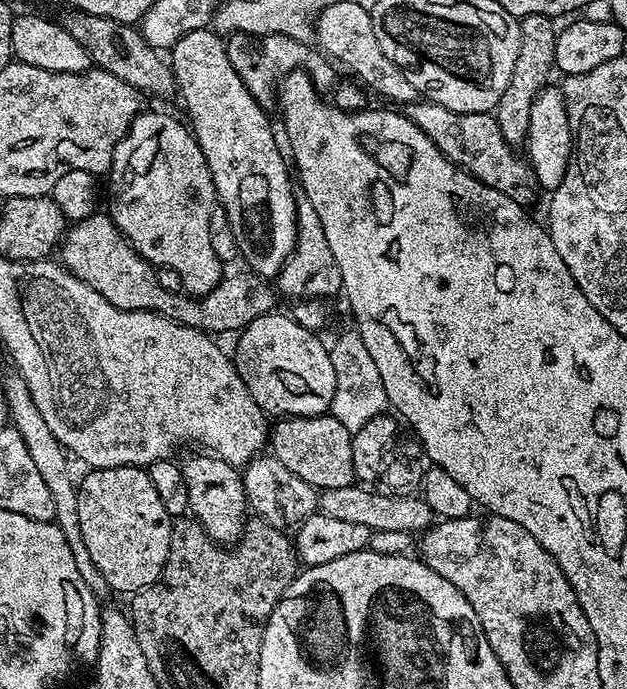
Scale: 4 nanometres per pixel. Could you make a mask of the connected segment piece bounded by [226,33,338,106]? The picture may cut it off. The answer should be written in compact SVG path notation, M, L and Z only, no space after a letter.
M234 33L227 37L226 47L230 66L234 66L234 70L238 70L238 78L242 78L242 82L250 90L252 97L261 106L268 106L271 100L273 103L277 99L280 81L297 69L307 72L312 78L312 83L320 90L328 87L331 89L338 80L335 72L337 69L334 67L333 61L325 56L323 51L296 40L294 37L252 36L246 33Z

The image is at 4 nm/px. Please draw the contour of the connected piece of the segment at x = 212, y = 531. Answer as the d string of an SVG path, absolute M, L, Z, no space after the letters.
M196 454L182 460L186 490L188 491L188 507L191 515L212 540L221 546L235 545L246 527L246 501L244 480L237 465L228 464L214 454Z

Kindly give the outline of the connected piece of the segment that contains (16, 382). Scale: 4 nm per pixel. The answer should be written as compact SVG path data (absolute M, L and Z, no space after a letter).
M11 374L4 380L2 394L8 403L8 419L11 427L18 430L22 436L22 442L26 444L26 450L30 450L30 458L34 458L34 466L38 466L38 474L42 474L42 482L46 482L46 490L50 490L50 502L54 502L54 514L52 520L62 530L66 538L66 546L76 548L82 539L82 526L78 526L78 484L68 473L68 460L70 456L58 442L58 438L50 432L50 428L42 420L30 390L20 375Z

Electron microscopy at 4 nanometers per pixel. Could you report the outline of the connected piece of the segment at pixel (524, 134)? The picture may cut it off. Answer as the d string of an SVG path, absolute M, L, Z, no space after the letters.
M530 14L519 17L520 45L518 46L518 62L514 62L514 74L510 78L510 86L502 90L502 98L494 109L498 122L498 130L502 130L502 138L513 146L520 146L527 141L530 130L530 112L534 100L544 88L549 87L551 76L554 76L556 63L554 62L554 46L558 24L551 16Z

